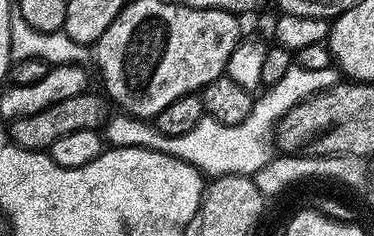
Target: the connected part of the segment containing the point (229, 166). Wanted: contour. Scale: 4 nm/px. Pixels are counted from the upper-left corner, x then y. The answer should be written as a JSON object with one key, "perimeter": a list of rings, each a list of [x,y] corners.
{"perimeter":[[[293,64],[289,73],[282,77],[278,84],[267,88],[256,99],[250,117],[240,126],[226,126],[205,116],[197,128],[186,133],[185,137],[168,138],[145,120],[135,119],[123,113],[116,114],[107,120],[105,136],[113,148],[143,148],[147,151],[161,152],[176,160],[198,168],[201,174],[212,179],[222,176],[255,177],[265,166],[276,157],[276,147],[271,141],[272,132],[279,126],[285,114],[292,111],[298,104],[312,99],[316,94],[332,90],[342,81],[341,72],[334,67],[326,70],[308,70],[300,64]]]}

